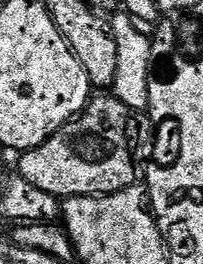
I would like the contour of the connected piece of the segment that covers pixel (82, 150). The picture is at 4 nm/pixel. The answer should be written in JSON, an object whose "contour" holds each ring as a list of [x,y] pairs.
{"contour":[[[114,96],[92,97],[83,113],[66,122],[45,144],[18,155],[18,177],[29,180],[33,188],[41,188],[41,192],[49,192],[61,200],[116,194],[136,185],[140,181],[141,172],[146,171],[149,166],[147,161],[151,158],[151,134],[142,130],[135,118],[138,118],[136,111]]]}

